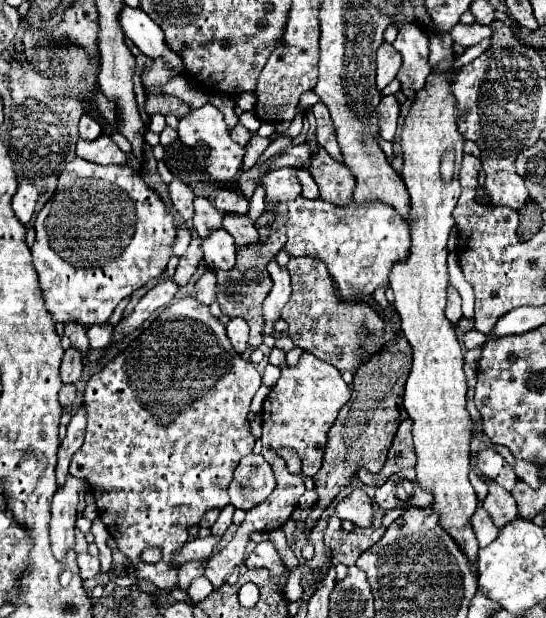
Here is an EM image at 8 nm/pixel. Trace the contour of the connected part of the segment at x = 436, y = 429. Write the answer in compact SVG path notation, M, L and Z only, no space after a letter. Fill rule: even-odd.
M432 70L432 76L428 78L428 84L416 94L416 100L404 120L404 130L402 130L402 152L404 152L404 168L402 168L402 180L408 188L410 194L410 216L408 216L408 228L410 228L410 238L412 246L406 256L406 260L396 262L390 270L390 286L396 296L396 312L402 318L402 332L408 338L414 354L414 364L410 370L410 376L406 380L406 392L404 392L404 408L408 416L414 420L412 426L412 436L414 436L414 448L418 456L416 464L416 476L422 488L428 488L434 494L432 508L440 512L440 520L448 532L452 532L454 540L464 548L466 556L474 560L476 564L476 552L478 552L478 542L470 526L470 518L476 512L478 498L476 492L468 480L470 472L470 416L466 412L466 378L464 378L464 358L462 358L462 346L458 342L456 330L452 322L444 316L444 306L446 306L446 288L448 288L448 274L446 274L446 258L448 258L448 236L450 228L454 226L454 216L452 210L456 206L456 200L462 192L462 186L458 182L458 170L460 170L460 160L462 160L462 146L464 138L460 136L456 128L456 110L454 110L454 96L450 92L450 82L452 82L454 70L448 72L448 76L440 76L440 72ZM446 150L454 150L454 174L444 178L440 174L442 158Z

